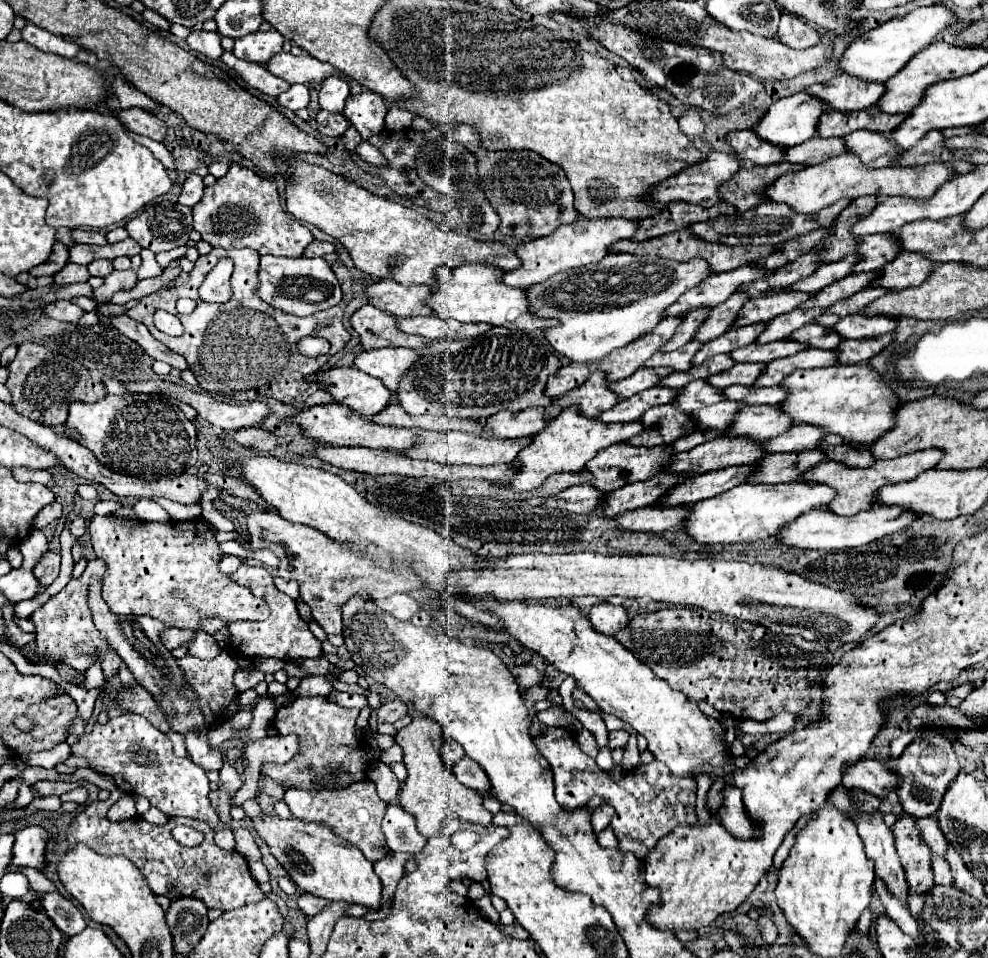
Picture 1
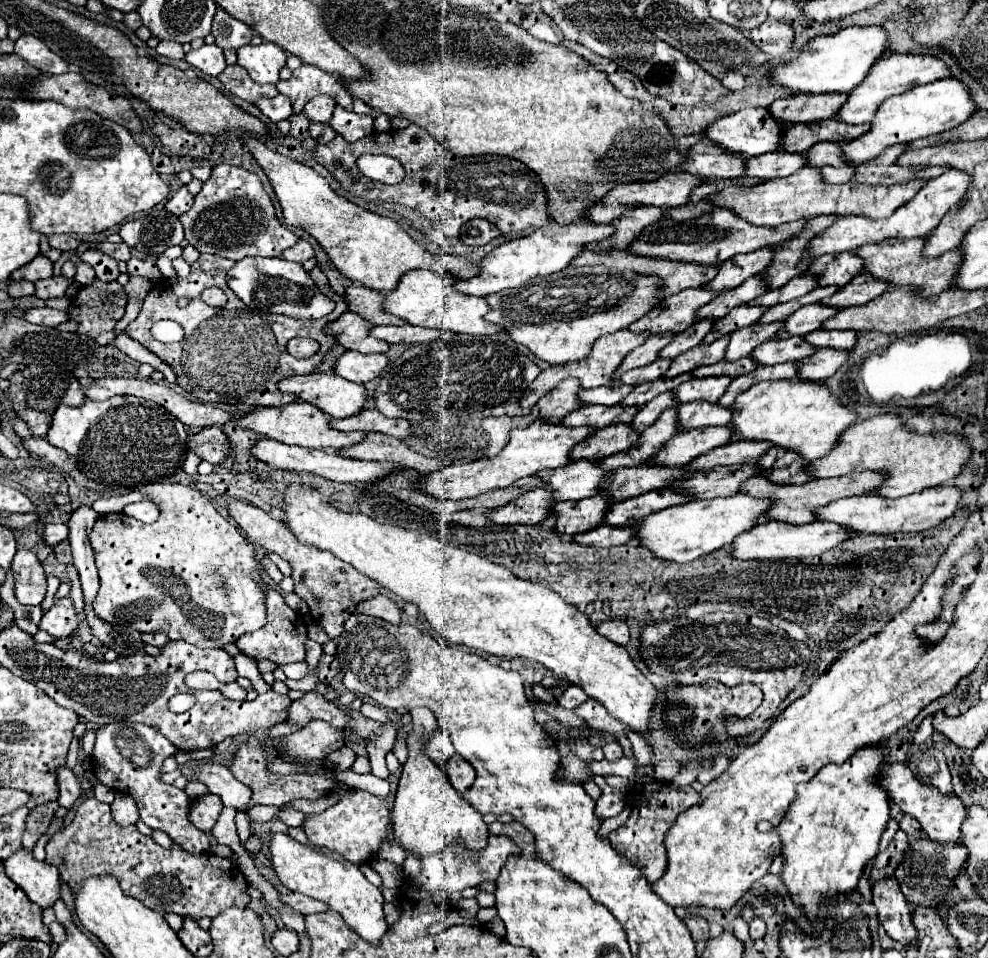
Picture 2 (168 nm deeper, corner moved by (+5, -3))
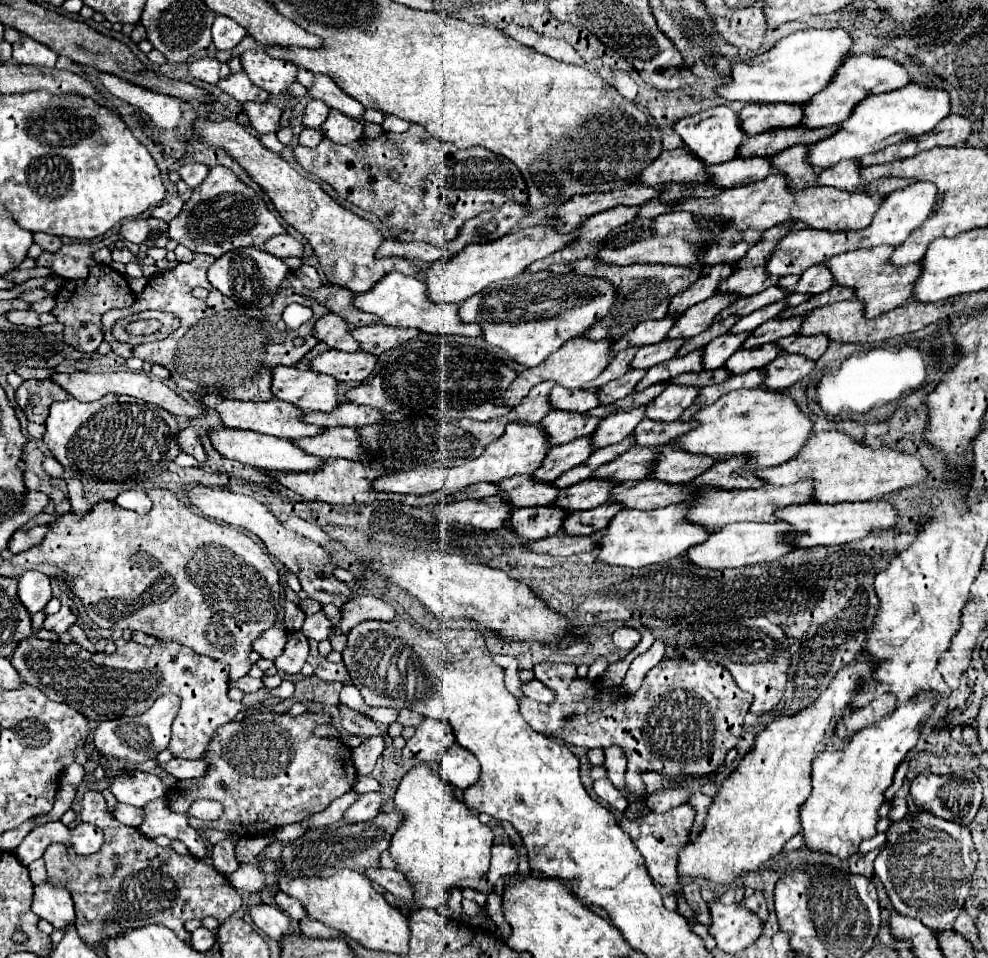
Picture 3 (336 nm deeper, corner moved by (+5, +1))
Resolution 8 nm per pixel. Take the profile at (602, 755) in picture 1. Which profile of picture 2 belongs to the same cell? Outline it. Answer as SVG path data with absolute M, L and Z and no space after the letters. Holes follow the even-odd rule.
M594 776L594 782L602 788L602 796L596 802L596 810L594 810L596 816L600 820L604 820L604 818L620 814L624 810L626 802L628 802L626 794L620 792L620 790L616 790L616 788L612 788L612 786L608 786L606 780L604 780L604 776Z

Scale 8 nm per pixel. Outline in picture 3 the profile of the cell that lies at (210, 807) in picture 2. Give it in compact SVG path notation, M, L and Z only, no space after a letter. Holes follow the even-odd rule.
M252 712L242 722L228 722L216 736L212 736L212 744L208 752L204 752L204 760L208 760L208 776L200 780L178 780L172 788L168 788L168 802L174 812L188 812L190 804L198 798L218 800L224 804L224 816L216 822L204 822L198 818L188 818L188 824L196 830L216 828L232 834L246 834L252 828L252 838L276 832L286 824L298 824L322 810L342 794L350 792L356 782L356 768L352 764L352 750L336 736L316 736L316 724L332 724L328 714L274 714L274 712Z

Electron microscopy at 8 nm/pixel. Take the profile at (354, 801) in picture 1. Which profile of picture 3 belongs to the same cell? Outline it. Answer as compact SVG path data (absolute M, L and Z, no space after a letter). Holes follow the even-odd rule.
M380 792L362 794L362 796L344 812L344 822L356 824L356 822L372 820L372 818L380 812L382 804L384 804L384 800L382 800L382 794L380 794Z

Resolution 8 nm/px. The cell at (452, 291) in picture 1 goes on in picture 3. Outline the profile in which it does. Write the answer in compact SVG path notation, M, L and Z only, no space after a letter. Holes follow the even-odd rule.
M390 272L384 278L380 278L380 284L374 284L364 294L354 294L352 306L376 314L382 324L394 326L394 328L418 328L420 332L430 334L456 334L456 336L480 336L482 330L478 324L464 324L458 318L458 304L436 304L428 300L426 286L422 280L414 276L404 276L398 272Z

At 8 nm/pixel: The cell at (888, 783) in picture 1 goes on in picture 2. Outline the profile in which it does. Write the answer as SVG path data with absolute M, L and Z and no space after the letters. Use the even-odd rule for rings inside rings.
M884 764L882 770L876 774L876 784L886 790L890 800L894 804L898 804L898 808L904 814L910 814L916 820L920 820L920 824L922 824L924 832L930 836L930 840L936 840L940 844L948 844L948 840L960 840L960 826L966 818L966 808L958 796L954 796L954 794L942 796L936 788L924 786L904 764Z

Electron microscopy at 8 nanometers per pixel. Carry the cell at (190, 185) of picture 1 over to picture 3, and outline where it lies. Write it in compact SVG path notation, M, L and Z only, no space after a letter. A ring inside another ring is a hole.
M172 198L170 202L162 204L162 206L156 206L152 210L152 218L158 218L158 220L164 220L164 222L170 222L180 210L182 210L184 202L180 198Z

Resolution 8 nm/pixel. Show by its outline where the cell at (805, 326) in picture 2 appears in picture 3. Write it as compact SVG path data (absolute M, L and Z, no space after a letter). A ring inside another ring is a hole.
M794 316L794 318L786 318L786 320L772 318L768 322L764 322L762 326L758 326L748 336L748 340L744 340L742 348L754 348L754 346L762 346L762 344L768 344L768 342L776 342L784 336L792 336L792 334L798 332L802 320L804 320L802 316Z

